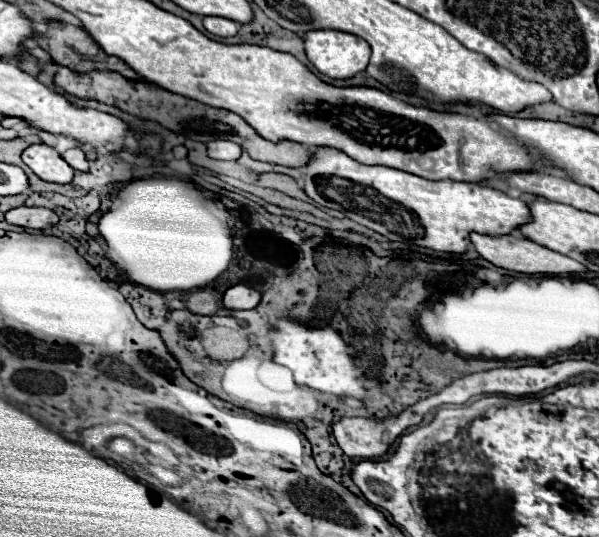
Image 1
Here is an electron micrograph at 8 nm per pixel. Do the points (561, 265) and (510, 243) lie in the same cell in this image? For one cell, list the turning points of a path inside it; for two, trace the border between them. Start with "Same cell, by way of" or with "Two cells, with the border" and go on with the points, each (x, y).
Same cell, by way of (535, 259)

